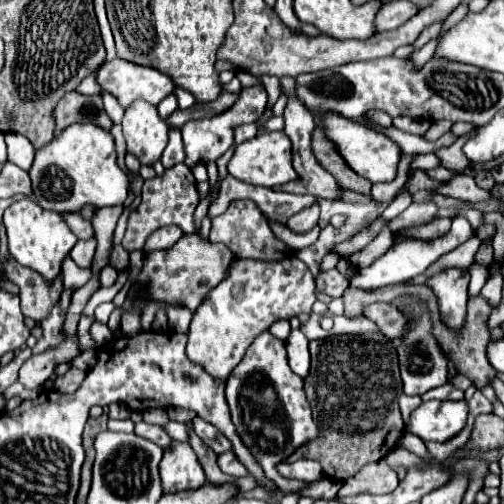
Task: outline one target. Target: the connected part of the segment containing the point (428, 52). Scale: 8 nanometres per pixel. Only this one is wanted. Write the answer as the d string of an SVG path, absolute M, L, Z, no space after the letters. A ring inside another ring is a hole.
M438 37L429 41L419 51L412 55L412 61L416 69L420 69L426 64L433 56L438 44Z

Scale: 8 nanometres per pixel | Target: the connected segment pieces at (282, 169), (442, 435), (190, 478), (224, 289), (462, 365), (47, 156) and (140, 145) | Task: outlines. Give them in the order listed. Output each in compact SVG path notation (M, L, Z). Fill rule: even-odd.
M284 131L276 133L260 133L242 145L236 145L232 159L228 161L228 173L238 181L262 187L276 187L288 181L294 181L296 173L292 167L292 143Z
M426 401L410 417L410 433L424 441L450 441L468 419L466 401Z
M174 441L170 449L164 449L164 457L160 463L160 477L164 493L198 489L202 483L206 483L202 465L198 463L194 449L182 441Z
M286 257L278 263L270 261L254 261L254 259L236 259L230 265L230 275L224 279L216 289L210 291L208 299L196 309L190 331L188 331L188 345L186 345L186 355L192 363L204 367L204 371L220 381L226 381L232 373L232 369L242 361L248 345L254 341L256 335L266 331L274 321L280 319L290 319L298 313L310 313L312 303L316 301L314 295L314 277L310 269L296 257Z
M478 295L468 301L468 319L466 319L462 333L454 333L448 327L444 327L444 323L438 323L436 335L434 335L438 339L438 343L444 345L446 351L450 349L450 355L454 357L454 363L458 365L460 373L466 375L468 379L472 379L478 389L488 385L488 381L492 377L496 377L496 371L492 369L492 365L488 363L488 357L486 357L486 345L490 341L490 331L486 329L486 317L490 317L490 305Z
M74 123L38 149L28 173L32 179L34 201L40 203L40 207L58 213L78 213L86 205L92 205L94 209L122 205L130 185L128 175L116 163L114 137L110 131L92 123Z
M146 101L132 103L122 119L128 153L142 165L154 165L168 141L168 125L160 119L154 105Z

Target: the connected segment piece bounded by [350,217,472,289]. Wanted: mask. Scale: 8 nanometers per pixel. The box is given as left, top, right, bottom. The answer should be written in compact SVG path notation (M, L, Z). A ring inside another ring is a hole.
M454 217L452 219L452 227L446 235L432 239L432 241L402 241L402 243L394 243L382 257L378 257L372 265L356 271L356 275L350 279L350 283L358 289L378 289L384 285L392 285L392 283L400 283L400 281L408 281L420 273L424 273L436 259L440 259L444 253L456 249L458 245L462 245L464 241L468 241L472 235L470 223L466 221L466 217Z

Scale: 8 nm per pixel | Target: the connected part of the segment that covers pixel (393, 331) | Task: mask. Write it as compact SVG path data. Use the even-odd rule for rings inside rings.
M372 303L366 307L362 313L370 321L378 325L378 329L388 337L388 339L400 339L408 331L408 323L400 311L390 307L388 303Z

